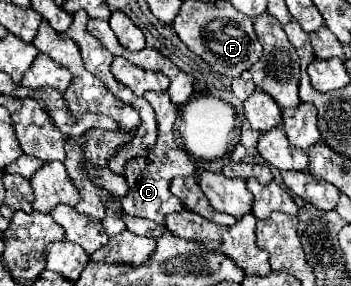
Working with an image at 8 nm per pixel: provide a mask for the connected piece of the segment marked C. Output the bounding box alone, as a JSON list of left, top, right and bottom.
[122,92,196,224]

